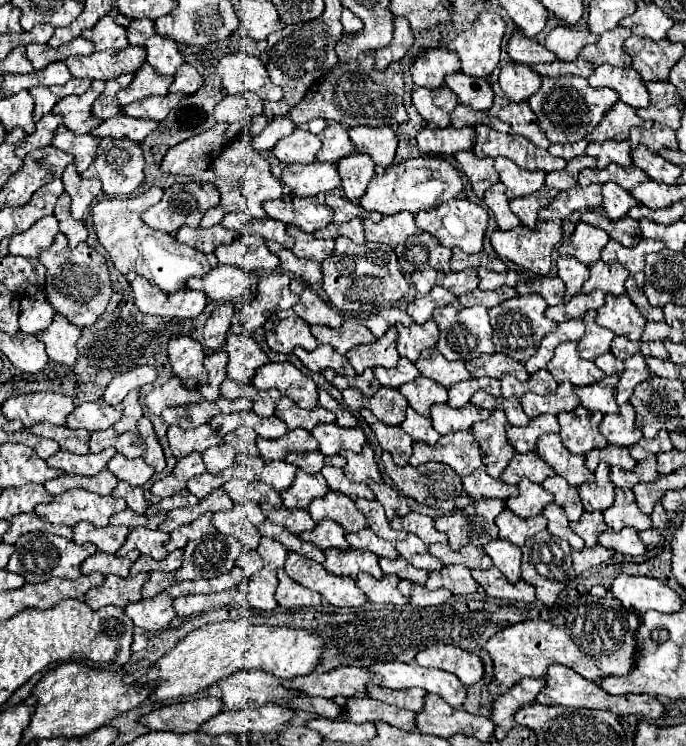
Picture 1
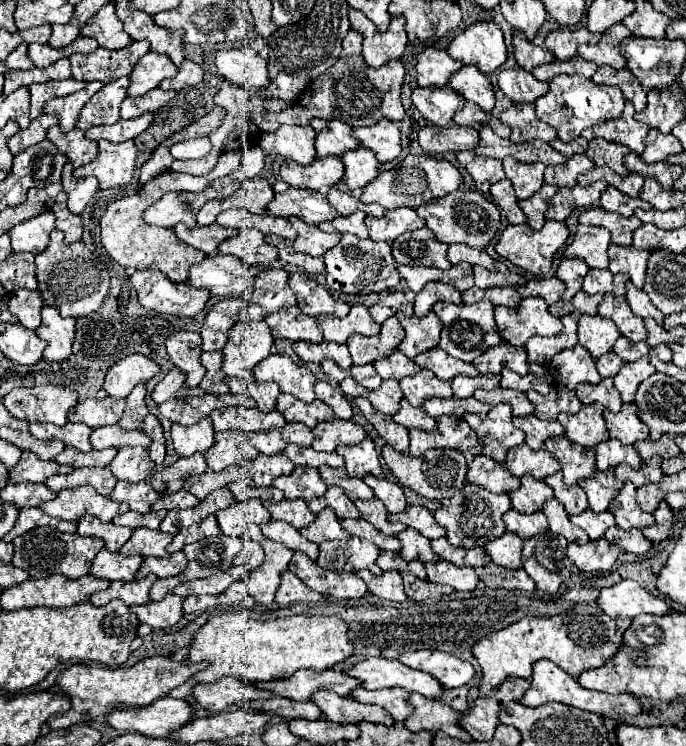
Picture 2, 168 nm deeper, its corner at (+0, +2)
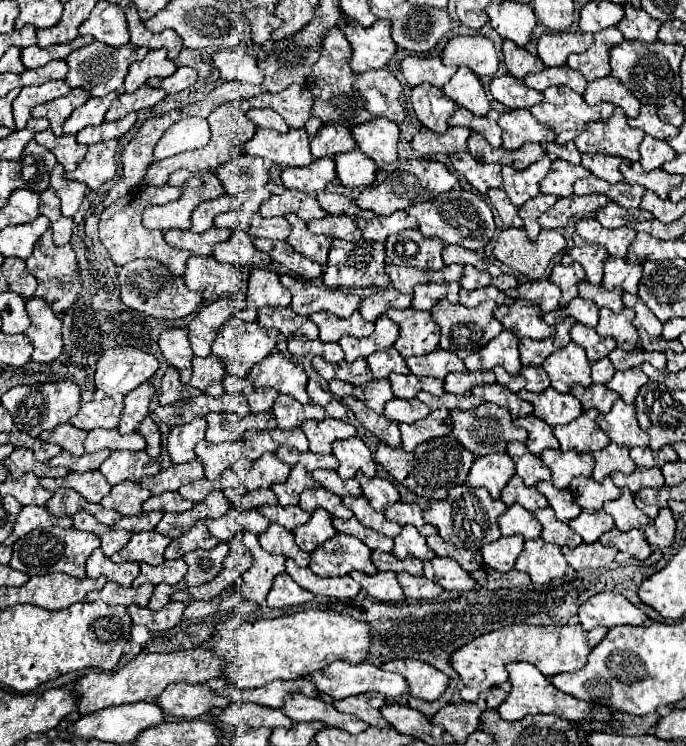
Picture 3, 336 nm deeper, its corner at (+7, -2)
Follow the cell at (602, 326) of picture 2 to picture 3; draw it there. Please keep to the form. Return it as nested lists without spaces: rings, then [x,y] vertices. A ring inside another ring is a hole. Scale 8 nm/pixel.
[[[575,322],[575,326],[571,328],[571,338],[575,344],[579,344],[587,352],[589,362],[597,362],[597,360],[605,358],[617,346],[613,342],[613,338],[601,338],[593,328],[581,326],[579,322]]]

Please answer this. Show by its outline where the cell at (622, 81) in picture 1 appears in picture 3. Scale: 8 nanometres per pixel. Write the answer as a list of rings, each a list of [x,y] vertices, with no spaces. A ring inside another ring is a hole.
[[[605,76],[605,78],[597,78],[597,80],[589,82],[583,98],[587,104],[611,102],[611,104],[623,108],[629,118],[635,118],[639,114],[639,106],[641,106],[639,100],[627,90],[627,86],[621,84],[613,76]]]

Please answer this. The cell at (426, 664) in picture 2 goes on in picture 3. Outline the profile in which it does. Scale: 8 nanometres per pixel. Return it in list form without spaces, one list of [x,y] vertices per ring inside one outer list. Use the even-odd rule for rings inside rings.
[[[391,660],[383,670],[399,672],[411,686],[411,696],[421,700],[437,700],[449,686],[449,678],[435,666],[421,660]]]

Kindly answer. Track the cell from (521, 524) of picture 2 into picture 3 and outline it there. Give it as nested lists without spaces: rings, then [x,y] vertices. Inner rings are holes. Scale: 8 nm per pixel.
[[[515,504],[511,508],[507,508],[501,516],[499,516],[499,528],[503,536],[511,536],[511,534],[523,534],[525,540],[529,538],[539,538],[541,536],[541,524],[537,522],[537,518],[527,512],[521,504]]]

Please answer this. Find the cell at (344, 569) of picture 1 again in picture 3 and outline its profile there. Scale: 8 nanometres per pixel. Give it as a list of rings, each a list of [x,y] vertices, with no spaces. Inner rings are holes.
[[[337,534],[311,552],[309,568],[319,576],[345,576],[353,570],[377,574],[371,562],[371,550],[355,536]]]

